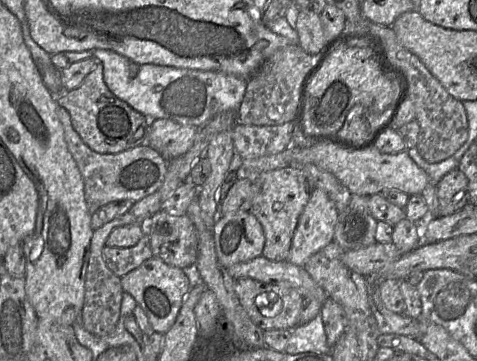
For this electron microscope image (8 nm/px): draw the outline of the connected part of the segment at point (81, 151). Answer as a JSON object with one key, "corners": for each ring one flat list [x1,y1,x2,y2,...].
{"corners":[[62,107,57,115,63,128,67,148,77,164,84,181,84,197,91,214,101,206,114,201,137,202,154,193,162,185,168,170,168,161,149,145,140,145,116,154,100,154,91,150,72,127,69,113]]}

